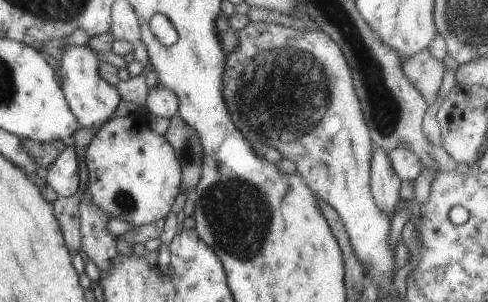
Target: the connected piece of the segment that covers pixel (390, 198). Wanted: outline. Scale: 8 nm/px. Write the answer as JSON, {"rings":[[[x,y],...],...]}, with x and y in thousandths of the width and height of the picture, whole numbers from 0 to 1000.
{"rings":[[[787,490],[766,493],[762,503],[762,546],[758,546],[758,606],[762,652],[779,692],[799,705],[799,719],[811,712],[811,685],[824,672],[818,642],[822,603],[803,553],[803,533],[795,520],[795,497]]]}

